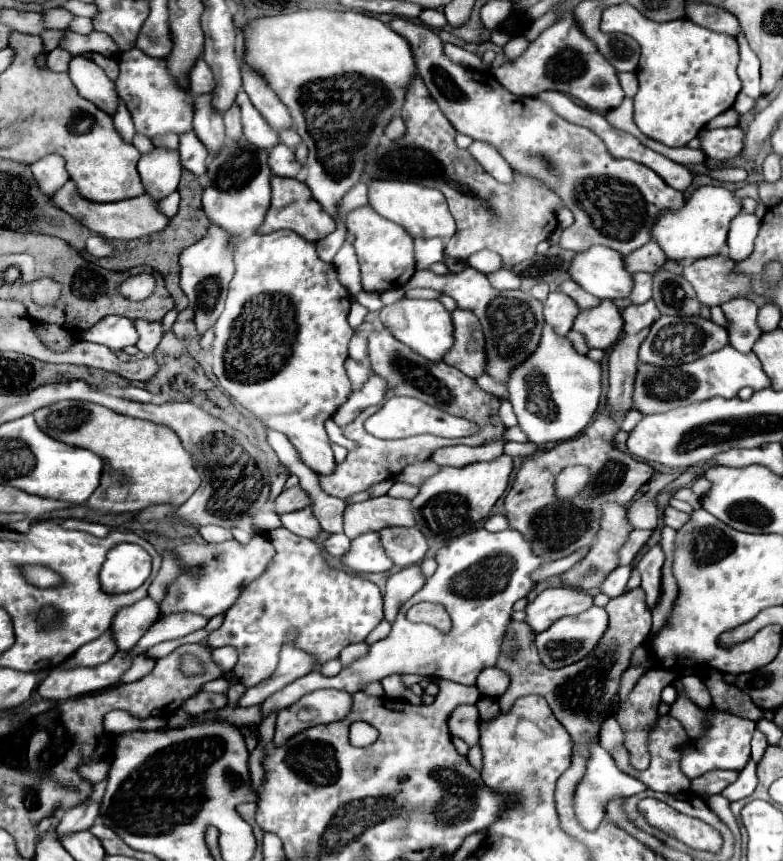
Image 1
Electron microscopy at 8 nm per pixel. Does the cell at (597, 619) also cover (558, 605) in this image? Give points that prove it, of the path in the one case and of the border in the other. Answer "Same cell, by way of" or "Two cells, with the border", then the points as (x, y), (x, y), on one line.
Two cells, with the border (536, 634), (546, 631), (557, 619), (580, 615), (583, 611), (587, 611), (587, 609), (594, 606)

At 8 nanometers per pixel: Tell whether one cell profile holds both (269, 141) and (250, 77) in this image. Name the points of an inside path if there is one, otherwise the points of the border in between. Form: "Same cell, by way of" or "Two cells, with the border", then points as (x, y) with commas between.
Two cells, with the border (242, 90), (249, 96), (251, 103), (265, 118), (265, 121), (280, 134)

